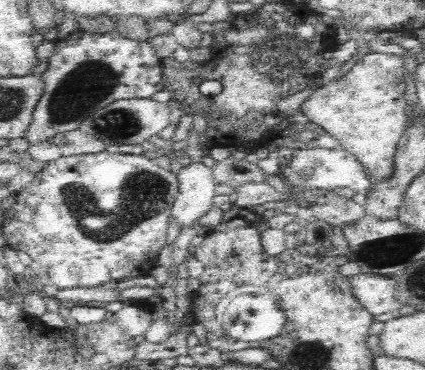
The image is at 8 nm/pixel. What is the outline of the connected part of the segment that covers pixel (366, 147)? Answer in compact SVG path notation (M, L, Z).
M372 53L365 56L339 82L329 82L319 88L301 105L301 113L305 114L312 123L321 126L339 142L339 147L352 154L363 165L365 173L378 182L391 179L395 173L396 148L407 124L405 108L407 104L403 95L406 86L404 79L403 58L391 54Z

